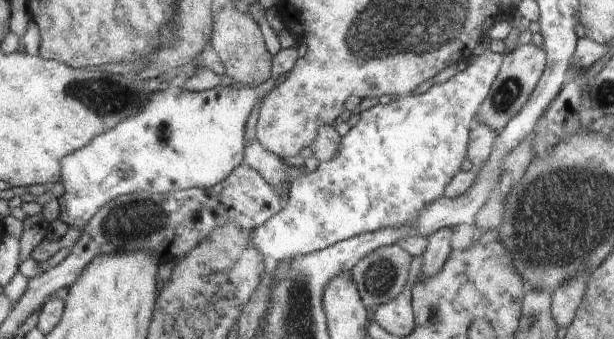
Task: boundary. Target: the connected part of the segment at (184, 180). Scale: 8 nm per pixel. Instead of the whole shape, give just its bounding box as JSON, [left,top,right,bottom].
[59,77,275,230]

